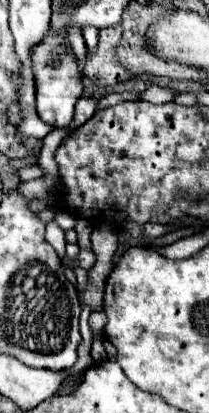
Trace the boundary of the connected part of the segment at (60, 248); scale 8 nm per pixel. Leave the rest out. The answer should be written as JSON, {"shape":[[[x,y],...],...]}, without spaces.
{"shape":[[[52,220],[46,224],[46,240],[54,246],[56,252],[64,252],[66,248],[66,240],[64,240],[64,230]]]}

